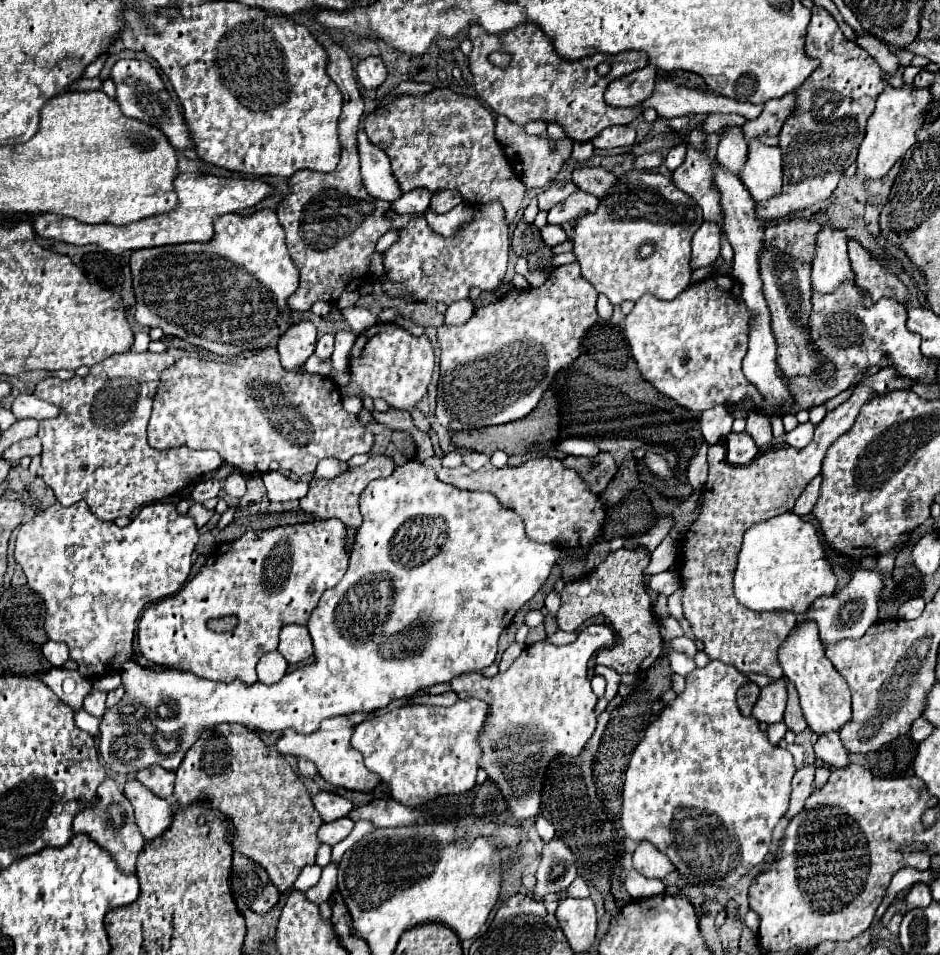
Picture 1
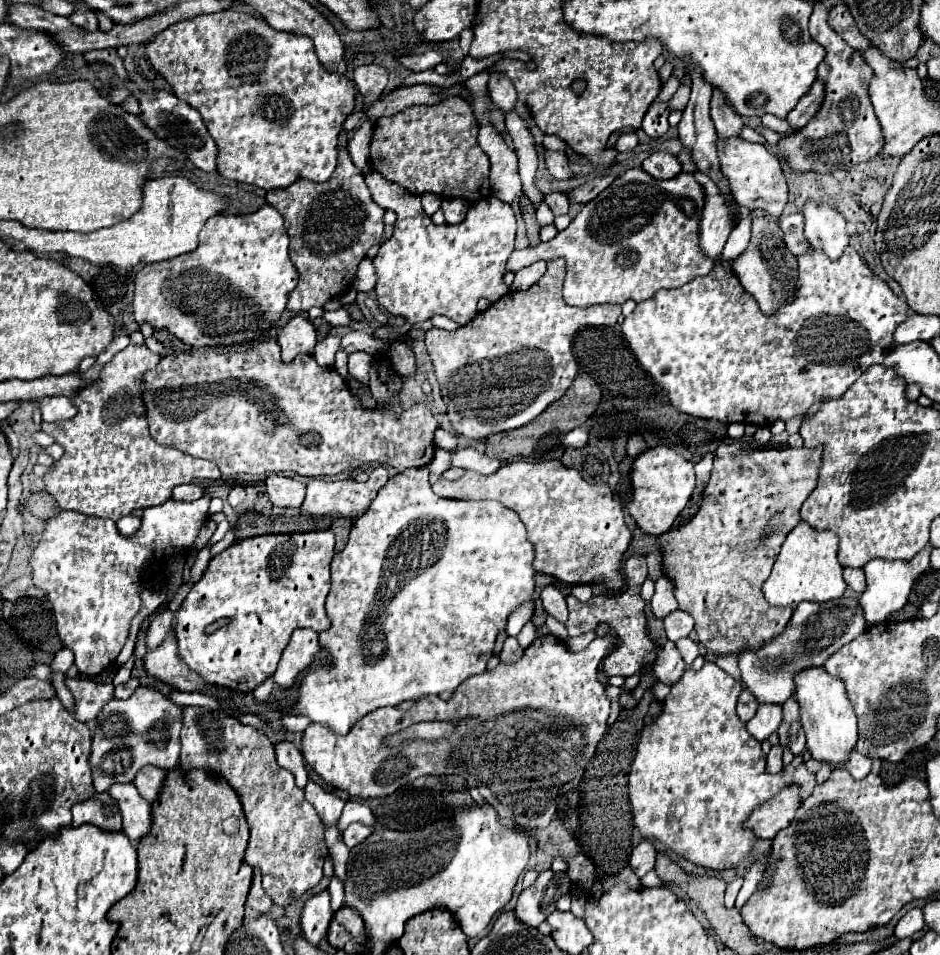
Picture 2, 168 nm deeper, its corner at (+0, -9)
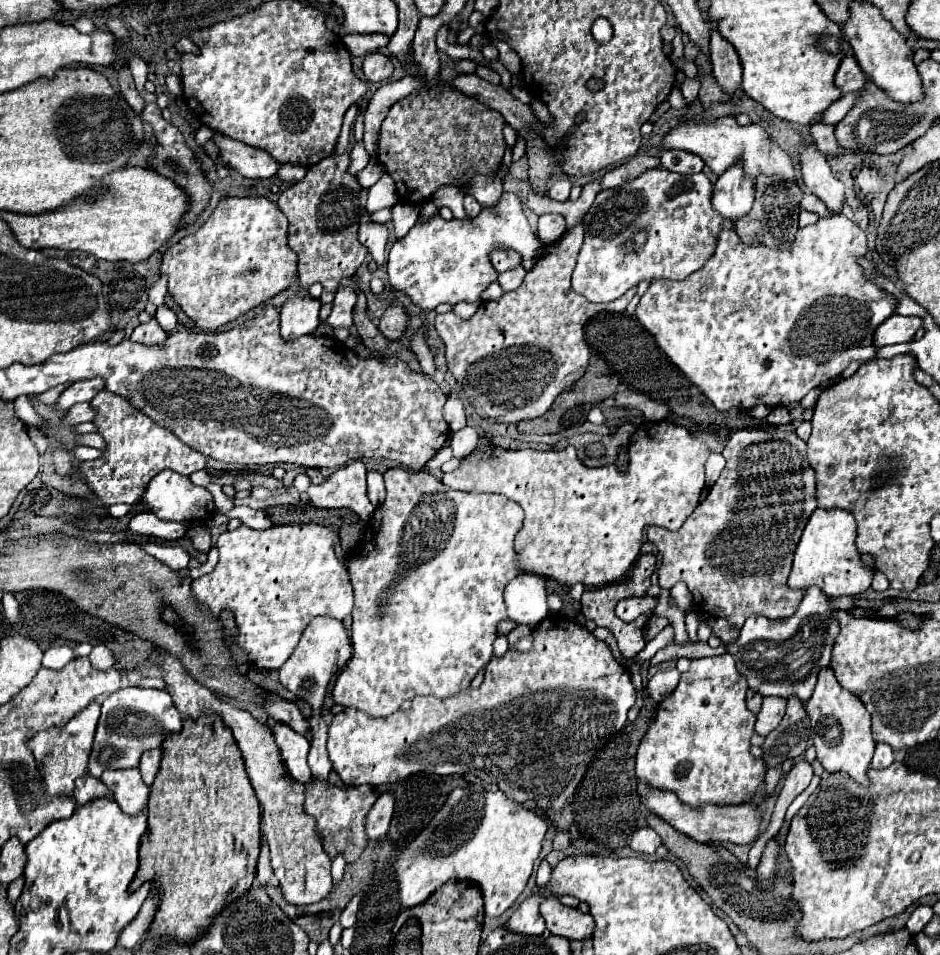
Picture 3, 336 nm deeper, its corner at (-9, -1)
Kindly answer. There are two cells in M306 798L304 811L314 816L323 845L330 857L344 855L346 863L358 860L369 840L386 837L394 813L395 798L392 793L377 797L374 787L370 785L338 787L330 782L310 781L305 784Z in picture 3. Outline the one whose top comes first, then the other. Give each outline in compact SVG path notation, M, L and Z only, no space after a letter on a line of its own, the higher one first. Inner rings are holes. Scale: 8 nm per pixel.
M310 781L305 784L306 798L304 811L314 816L320 835L323 836L323 845L330 857L336 854L344 855L346 863L358 860L365 846L369 842L365 833L365 819L370 811L377 794L370 785L338 787L330 782Z
M392 793L381 794L367 812L365 833L368 840L378 840L386 837L394 813L395 798Z

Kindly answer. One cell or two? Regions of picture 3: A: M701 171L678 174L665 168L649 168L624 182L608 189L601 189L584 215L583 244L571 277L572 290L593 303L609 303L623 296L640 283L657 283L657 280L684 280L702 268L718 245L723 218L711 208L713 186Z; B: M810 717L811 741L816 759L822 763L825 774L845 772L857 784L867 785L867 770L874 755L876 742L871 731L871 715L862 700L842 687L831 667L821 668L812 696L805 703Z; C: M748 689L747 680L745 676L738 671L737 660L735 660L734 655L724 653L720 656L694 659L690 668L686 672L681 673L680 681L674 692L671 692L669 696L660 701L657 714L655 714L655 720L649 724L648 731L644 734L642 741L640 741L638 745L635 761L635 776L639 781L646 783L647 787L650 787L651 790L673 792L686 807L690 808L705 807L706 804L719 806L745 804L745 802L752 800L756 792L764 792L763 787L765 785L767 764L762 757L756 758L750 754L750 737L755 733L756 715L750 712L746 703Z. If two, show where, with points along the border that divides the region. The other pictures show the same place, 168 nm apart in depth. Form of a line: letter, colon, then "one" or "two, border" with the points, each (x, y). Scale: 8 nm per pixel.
A: one
B: one
C: one

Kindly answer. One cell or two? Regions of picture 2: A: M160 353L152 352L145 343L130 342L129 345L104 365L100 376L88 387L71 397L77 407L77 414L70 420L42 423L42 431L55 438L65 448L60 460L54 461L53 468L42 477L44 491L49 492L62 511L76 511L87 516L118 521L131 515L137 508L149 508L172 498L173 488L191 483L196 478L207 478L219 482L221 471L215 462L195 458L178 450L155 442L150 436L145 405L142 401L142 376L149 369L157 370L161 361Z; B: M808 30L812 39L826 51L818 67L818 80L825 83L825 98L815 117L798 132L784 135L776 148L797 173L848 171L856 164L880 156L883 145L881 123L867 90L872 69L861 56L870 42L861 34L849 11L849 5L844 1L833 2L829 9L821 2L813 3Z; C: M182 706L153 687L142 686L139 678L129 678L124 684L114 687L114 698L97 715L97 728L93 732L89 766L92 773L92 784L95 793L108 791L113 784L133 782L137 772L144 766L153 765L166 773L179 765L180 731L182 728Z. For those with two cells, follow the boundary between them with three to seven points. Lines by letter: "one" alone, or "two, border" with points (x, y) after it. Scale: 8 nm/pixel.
A: one
B: two, border (828, 9), (828, 24), (860, 53)
C: two, border (141, 684), (125, 699), (114, 697)

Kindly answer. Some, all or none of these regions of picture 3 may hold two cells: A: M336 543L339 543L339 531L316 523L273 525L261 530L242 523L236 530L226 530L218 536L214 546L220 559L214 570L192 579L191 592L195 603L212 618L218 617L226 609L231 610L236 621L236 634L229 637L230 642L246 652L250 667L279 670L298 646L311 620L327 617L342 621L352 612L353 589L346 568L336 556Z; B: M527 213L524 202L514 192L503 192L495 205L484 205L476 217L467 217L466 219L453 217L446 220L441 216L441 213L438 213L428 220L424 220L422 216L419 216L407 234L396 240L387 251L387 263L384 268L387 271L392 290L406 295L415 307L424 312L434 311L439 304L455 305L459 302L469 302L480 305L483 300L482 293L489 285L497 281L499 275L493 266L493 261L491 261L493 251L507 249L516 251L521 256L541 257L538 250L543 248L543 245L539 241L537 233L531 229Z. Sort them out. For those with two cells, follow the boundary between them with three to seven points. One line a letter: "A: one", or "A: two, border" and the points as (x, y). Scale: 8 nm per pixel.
A: one
B: one

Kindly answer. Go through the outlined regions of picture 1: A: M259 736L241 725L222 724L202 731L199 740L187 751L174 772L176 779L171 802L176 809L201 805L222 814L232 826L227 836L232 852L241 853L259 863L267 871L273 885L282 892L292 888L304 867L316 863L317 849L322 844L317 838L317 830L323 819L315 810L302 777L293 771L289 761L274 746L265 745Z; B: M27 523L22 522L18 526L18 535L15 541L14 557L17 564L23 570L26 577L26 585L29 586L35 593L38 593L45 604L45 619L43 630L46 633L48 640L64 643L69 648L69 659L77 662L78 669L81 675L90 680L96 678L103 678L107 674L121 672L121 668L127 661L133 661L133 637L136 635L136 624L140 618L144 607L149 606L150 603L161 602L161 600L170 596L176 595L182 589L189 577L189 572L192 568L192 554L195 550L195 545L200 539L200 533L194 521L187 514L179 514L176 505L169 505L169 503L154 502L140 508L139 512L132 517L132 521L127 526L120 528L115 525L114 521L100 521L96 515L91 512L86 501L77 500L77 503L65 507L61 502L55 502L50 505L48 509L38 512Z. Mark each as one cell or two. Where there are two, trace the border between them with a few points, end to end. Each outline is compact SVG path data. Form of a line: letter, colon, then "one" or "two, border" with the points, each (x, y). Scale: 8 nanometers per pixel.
A: one
B: one

